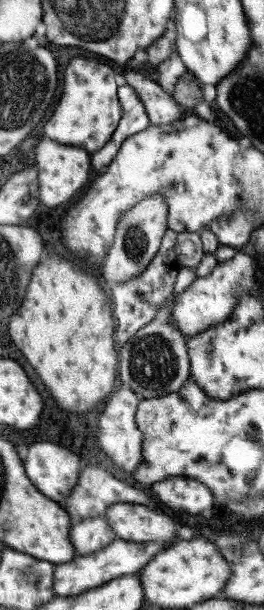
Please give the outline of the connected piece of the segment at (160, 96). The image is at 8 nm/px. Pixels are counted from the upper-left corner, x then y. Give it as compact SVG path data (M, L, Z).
M141 71L124 72L118 80L136 92L150 124L164 126L186 115L171 98L171 93L162 91L157 82L144 77Z

